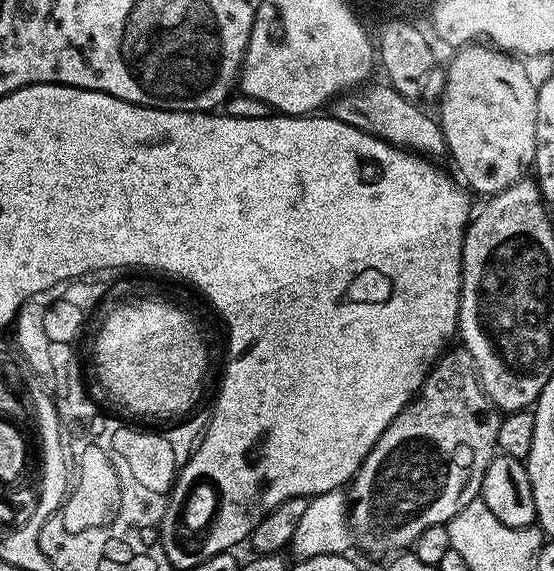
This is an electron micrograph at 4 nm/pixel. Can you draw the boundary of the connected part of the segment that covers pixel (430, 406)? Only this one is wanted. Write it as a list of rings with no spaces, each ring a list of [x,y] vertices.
[[[463,347],[456,348],[450,348],[437,358],[436,365],[425,376],[425,382],[421,384],[421,390],[418,391],[417,396],[406,405],[402,413],[395,415],[395,419],[389,424],[387,431],[383,431],[383,435],[379,435],[375,447],[371,447],[367,459],[359,467],[359,471],[348,486],[348,522],[352,530],[352,540],[355,542],[356,548],[361,548],[365,553],[392,555],[408,550],[413,541],[419,539],[419,535],[423,535],[423,531],[427,531],[427,527],[448,523],[456,513],[463,511],[463,507],[467,507],[467,503],[478,500],[483,475],[487,475],[487,467],[498,452],[497,436],[499,435],[502,414],[489,402],[489,396],[485,394],[485,388],[482,387],[481,381],[477,377],[477,368],[472,355]]]

